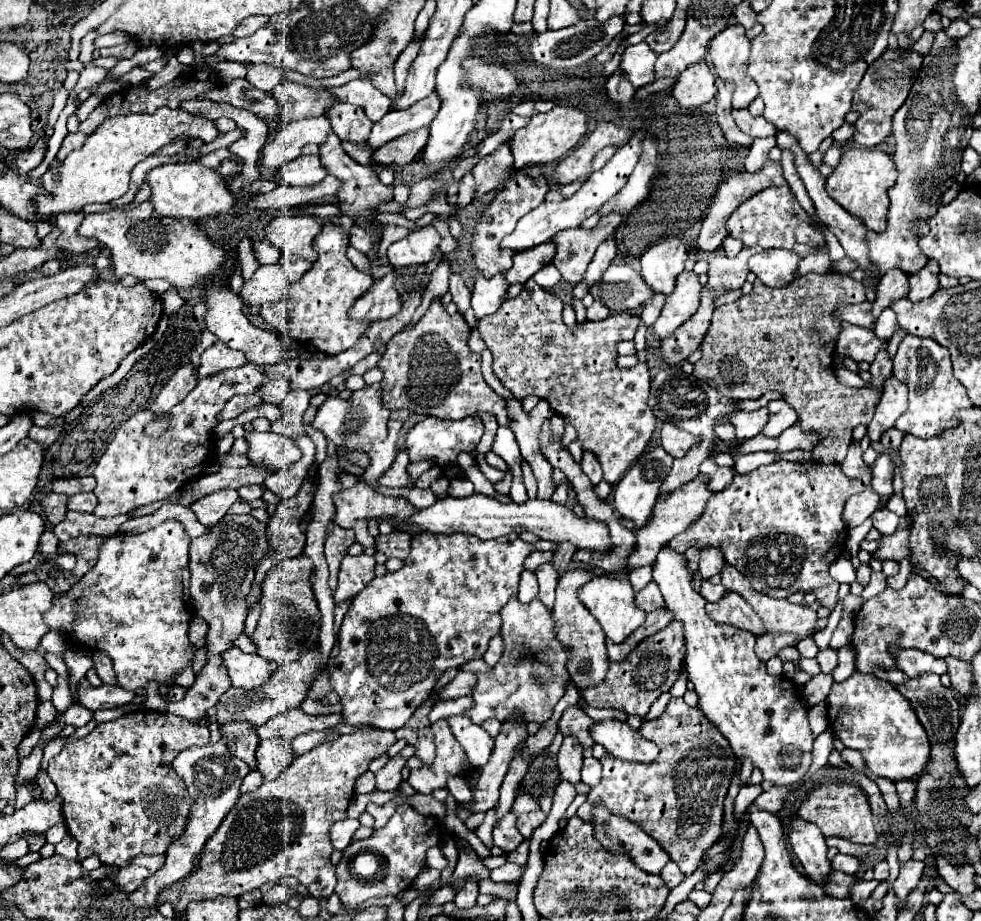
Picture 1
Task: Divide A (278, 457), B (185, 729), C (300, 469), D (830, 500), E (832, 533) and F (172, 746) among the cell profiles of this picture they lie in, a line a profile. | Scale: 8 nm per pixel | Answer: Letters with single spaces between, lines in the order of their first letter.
A
B F
C
D E

